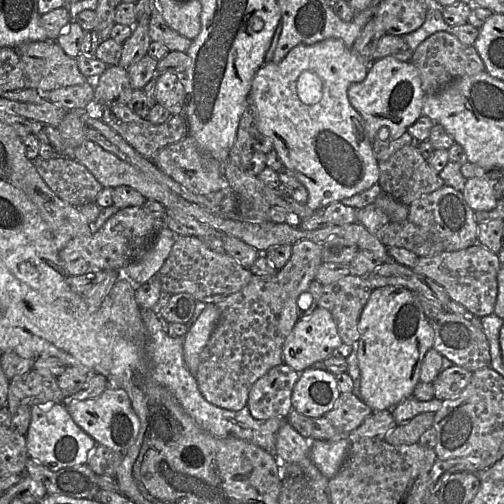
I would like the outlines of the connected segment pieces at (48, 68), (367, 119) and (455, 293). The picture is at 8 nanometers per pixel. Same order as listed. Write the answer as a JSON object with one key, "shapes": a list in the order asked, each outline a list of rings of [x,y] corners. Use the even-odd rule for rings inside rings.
{"shapes":[[[[56,41],[24,42],[14,50],[22,62],[29,86],[45,95],[57,88],[81,85],[88,81],[80,72],[76,59],[68,56]]],[[[387,56],[373,61],[362,82],[353,83],[348,88],[348,100],[362,116],[365,132],[372,142],[382,127],[389,130],[388,140],[400,137],[421,115],[425,93],[417,68],[409,62]]],[[[477,242],[462,250],[443,251],[434,256],[419,257],[411,269],[435,281],[446,290],[451,300],[465,307],[473,315],[482,318],[494,312],[498,294],[499,268],[498,255]]]]}

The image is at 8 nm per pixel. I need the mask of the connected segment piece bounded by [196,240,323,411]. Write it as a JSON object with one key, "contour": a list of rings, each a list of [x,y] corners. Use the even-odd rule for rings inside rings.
{"contour":[[[300,240],[292,245],[291,258],[281,270],[273,275],[253,275],[239,292],[216,304],[220,312],[219,321],[200,354],[196,373],[199,390],[208,402],[227,410],[241,410],[247,405],[250,390],[255,382],[271,368],[284,363],[284,342],[299,320],[299,296],[306,292],[315,280],[316,271],[322,263],[322,246]]]}

